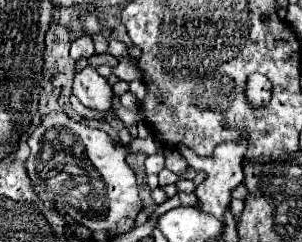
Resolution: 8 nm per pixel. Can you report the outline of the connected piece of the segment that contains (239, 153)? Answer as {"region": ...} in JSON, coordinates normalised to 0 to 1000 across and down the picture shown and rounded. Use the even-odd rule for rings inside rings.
{"region":[[[815,570],[748,579],[748,587],[722,595],[722,603],[709,612],[709,636],[689,645],[689,653],[662,653],[662,645],[649,645],[636,620],[623,620],[623,612],[609,612],[609,603],[589,612],[596,636],[616,653],[623,686],[636,686],[636,694],[649,694],[649,702],[675,702],[675,711],[689,719],[689,736],[649,777],[649,810],[656,810],[656,826],[662,826],[662,860],[669,860],[675,876],[702,884],[702,893],[722,893],[728,909],[742,909],[742,868],[748,868],[748,851],[762,843],[762,793],[768,793],[768,777],[781,777],[781,769],[801,752],[801,736],[808,736],[808,719],[801,719],[801,694],[808,694],[808,686],[801,686],[801,678],[808,678],[815,603],[821,603],[821,579],[815,579]]]}

